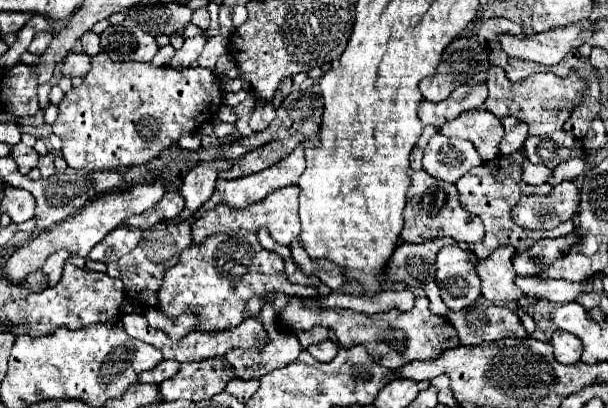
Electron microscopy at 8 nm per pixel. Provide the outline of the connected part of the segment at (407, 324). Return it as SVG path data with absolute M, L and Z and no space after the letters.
M418 295L414 299L414 307L410 311L398 311L390 309L384 313L356 313L356 311L346 311L346 309L320 309L316 303L314 305L304 305L304 301L298 297L292 297L292 301L278 313L278 319L284 321L284 327L290 331L306 331L312 329L314 325L322 325L334 331L336 341L340 347L354 347L354 345L364 345L374 359L388 369L398 369L400 365L406 365L408 361L428 361L432 357L438 357L444 349L460 347L458 331L454 325L440 315L434 315L428 309L428 297Z

